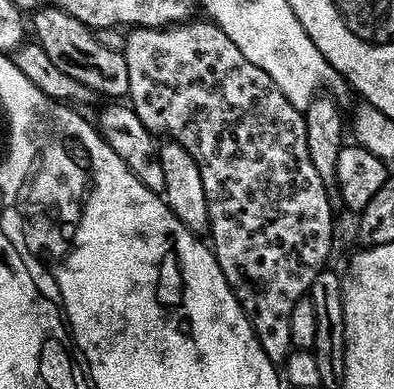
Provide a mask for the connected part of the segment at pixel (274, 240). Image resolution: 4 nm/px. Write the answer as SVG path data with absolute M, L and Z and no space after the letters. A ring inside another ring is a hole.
M190 19L184 23L167 25L160 29L133 27L128 30L129 38L125 41L123 52L129 76L127 101L133 104L134 110L124 109L121 103L107 104L109 106L102 111L99 123L97 122L97 129L101 137L111 147L111 151L115 151L115 155L119 155L119 159L123 159L123 163L127 163L127 167L135 175L135 179L139 179L139 183L143 183L143 187L156 193L164 194L165 191L163 163L159 163L157 154L159 145L156 140L153 142L149 129L153 133L162 133L160 135L162 138L179 142L189 152L191 159L195 159L195 163L199 167L199 175L203 175L203 191L207 195L209 233L211 238L213 237L213 241L211 240L213 254L216 255L219 267L223 271L235 299L239 299L239 303L259 339L259 347L263 347L267 359L271 359L274 365L281 367L284 366L289 354L294 350L291 339L291 311L294 309L295 303L308 294L313 280L326 268L325 260L328 259L329 248L333 245L333 205L329 202L330 190L323 183L323 179L319 179L319 171L315 171L315 163L311 163L311 154L307 151L307 127L305 126L304 112L296 109L287 101L287 95L283 95L283 91L279 91L279 87L275 87L271 75L267 75L267 71L255 67L255 63L251 63L247 59L247 55L243 55L243 51L239 51L239 47L235 47L235 43L231 43L229 36L218 25L214 25L208 19L197 20Z

